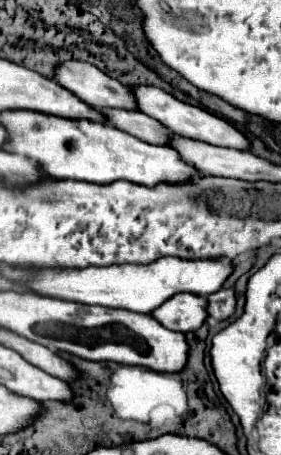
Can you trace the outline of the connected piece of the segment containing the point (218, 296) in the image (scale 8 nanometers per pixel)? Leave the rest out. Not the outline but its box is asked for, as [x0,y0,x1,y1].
[208,289,236,319]

